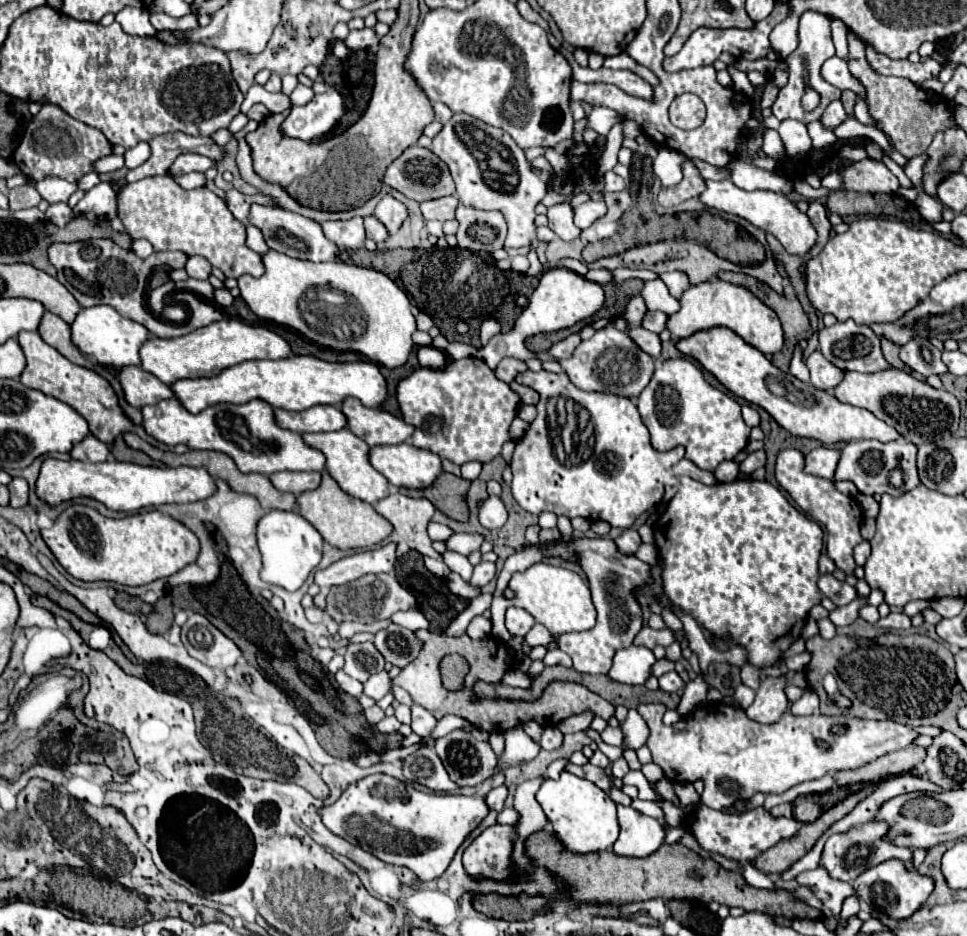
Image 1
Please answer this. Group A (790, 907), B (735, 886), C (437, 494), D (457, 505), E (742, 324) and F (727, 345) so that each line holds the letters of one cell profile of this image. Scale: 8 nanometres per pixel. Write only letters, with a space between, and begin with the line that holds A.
A B
C D
E
F

